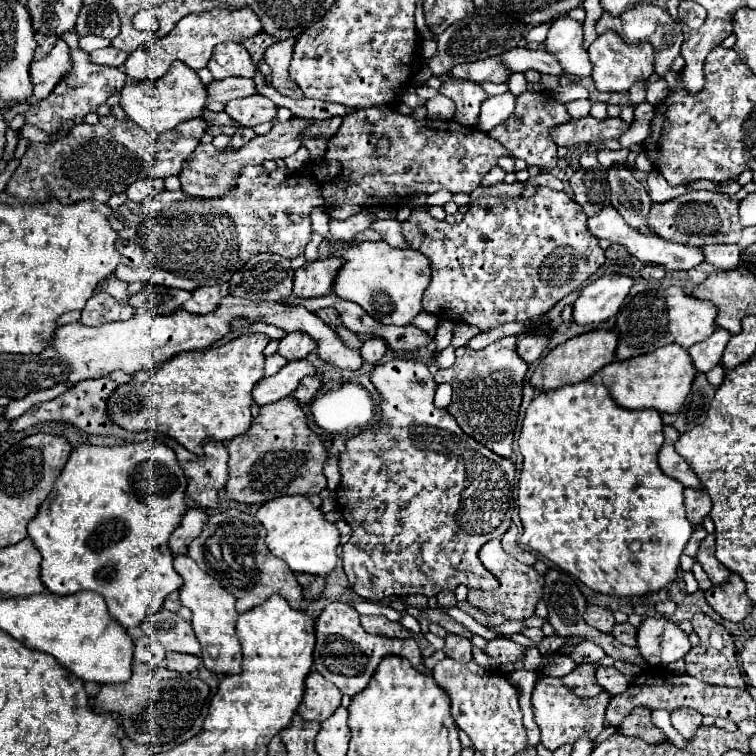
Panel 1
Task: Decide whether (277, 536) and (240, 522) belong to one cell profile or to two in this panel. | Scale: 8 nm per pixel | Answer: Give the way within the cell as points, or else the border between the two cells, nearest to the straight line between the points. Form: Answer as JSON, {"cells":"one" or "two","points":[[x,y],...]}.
{"cells":"two","points":[[255,515],[256,519],[264,526],[266,534],[265,544],[268,546],[270,553],[274,557],[282,559],[295,574]]}

